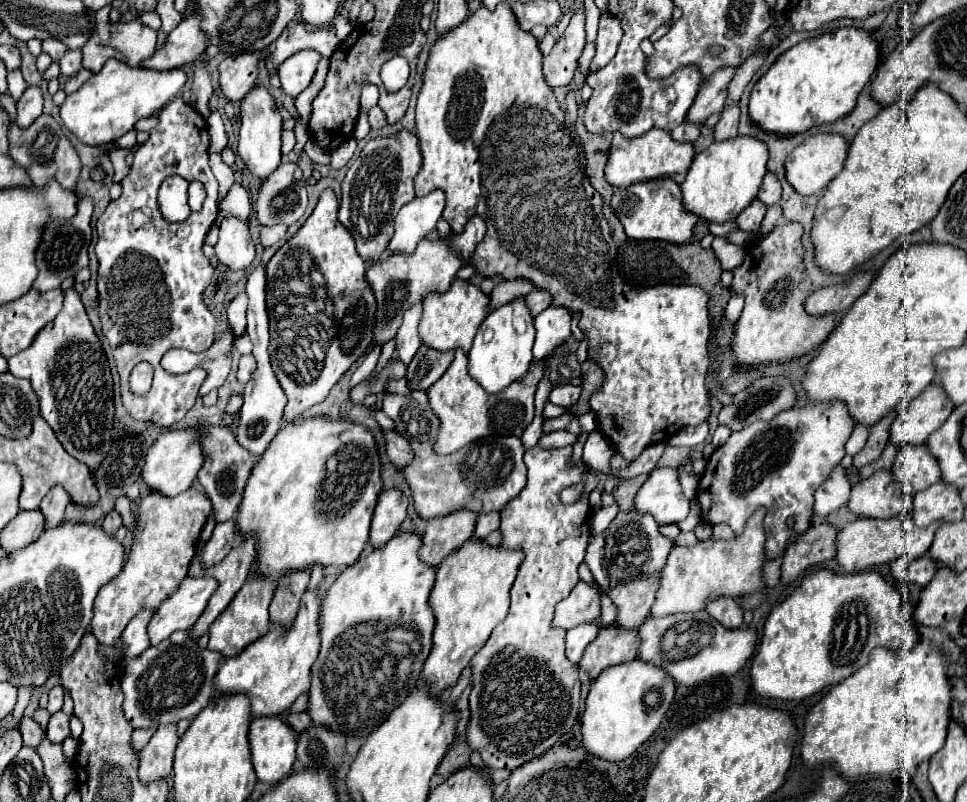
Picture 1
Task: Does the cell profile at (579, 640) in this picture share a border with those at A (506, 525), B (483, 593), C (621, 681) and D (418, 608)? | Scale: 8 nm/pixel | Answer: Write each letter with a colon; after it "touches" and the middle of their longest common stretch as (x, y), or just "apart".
A: touches (564, 651)
B: apart
C: apart
D: apart

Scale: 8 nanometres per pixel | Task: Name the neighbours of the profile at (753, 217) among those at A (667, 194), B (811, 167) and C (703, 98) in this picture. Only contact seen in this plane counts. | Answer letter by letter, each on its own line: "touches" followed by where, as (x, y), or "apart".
A: apart
B: apart
C: apart

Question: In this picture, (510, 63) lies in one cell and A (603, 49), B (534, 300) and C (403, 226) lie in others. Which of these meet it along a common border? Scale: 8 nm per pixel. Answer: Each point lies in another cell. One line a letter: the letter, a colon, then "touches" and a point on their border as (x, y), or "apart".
A: apart
B: touches (547, 292)
C: touches (433, 191)

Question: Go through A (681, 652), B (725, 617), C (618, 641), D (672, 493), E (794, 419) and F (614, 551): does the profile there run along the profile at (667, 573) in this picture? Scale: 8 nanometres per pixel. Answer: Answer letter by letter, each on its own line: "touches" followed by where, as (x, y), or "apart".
A: touches (678, 612)
B: touches (721, 597)
C: apart
D: apart
E: touches (763, 530)
F: touches (657, 578)

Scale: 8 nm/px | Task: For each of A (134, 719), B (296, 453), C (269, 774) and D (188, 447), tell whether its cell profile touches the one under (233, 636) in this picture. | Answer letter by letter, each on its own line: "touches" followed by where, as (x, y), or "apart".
A: touches (216, 651)
B: touches (265, 576)
C: apart
D: apart

